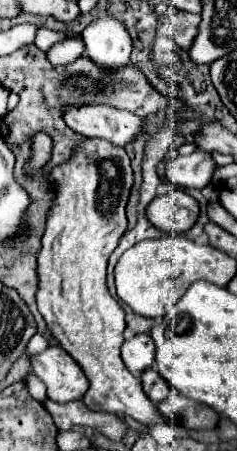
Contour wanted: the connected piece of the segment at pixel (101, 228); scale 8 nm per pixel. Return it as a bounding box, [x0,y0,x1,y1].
[37,139,167,425]

